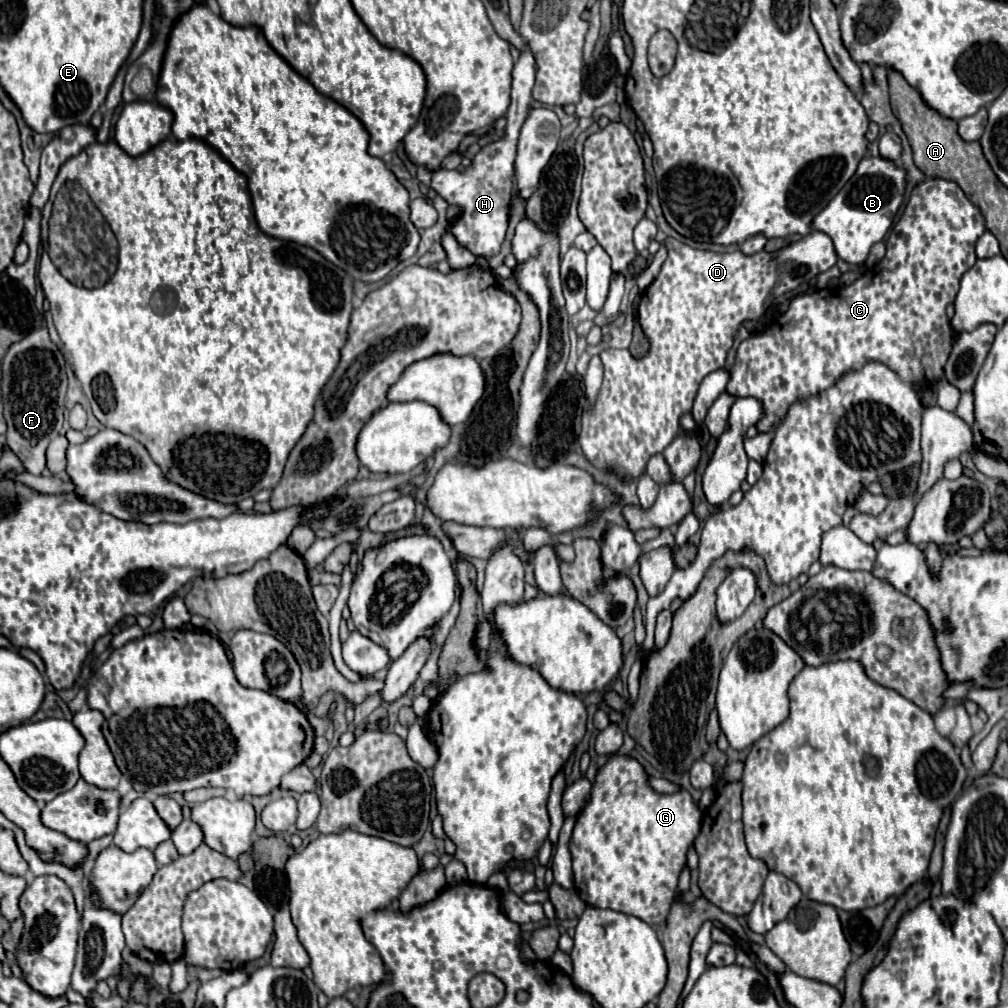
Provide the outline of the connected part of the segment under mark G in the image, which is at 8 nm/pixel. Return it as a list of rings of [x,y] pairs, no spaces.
[[[610,754],[608,762],[596,774],[590,798],[578,812],[570,836],[576,892],[590,906],[632,914],[642,918],[650,926],[664,924],[674,902],[680,870],[686,864],[688,846],[698,836],[700,826],[702,812],[686,790],[680,790],[676,794],[660,794],[648,786],[648,774],[638,760],[634,760],[632,756]]]

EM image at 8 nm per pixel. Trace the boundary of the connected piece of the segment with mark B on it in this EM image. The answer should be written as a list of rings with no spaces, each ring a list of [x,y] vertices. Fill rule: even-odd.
[[[866,156],[856,174],[846,182],[846,186],[830,200],[830,204],[812,220],[812,228],[828,234],[834,242],[838,258],[848,264],[862,264],[870,248],[884,240],[892,226],[892,220],[904,198],[904,176],[906,172],[894,162],[884,158]]]

